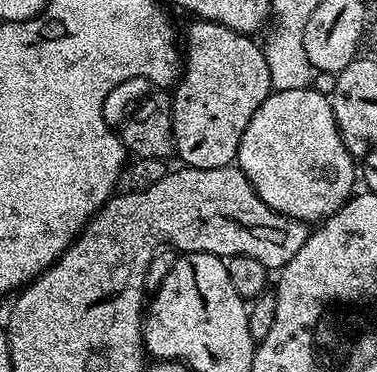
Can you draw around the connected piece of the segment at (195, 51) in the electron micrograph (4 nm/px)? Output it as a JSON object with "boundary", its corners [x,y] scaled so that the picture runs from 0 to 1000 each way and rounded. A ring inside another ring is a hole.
{"boundary":[[[515,54],[504,83],[488,91],[488,185],[456,242],[456,272],[451,277],[451,309],[456,312],[456,355],[462,358],[462,398],[469,422],[483,422],[480,444],[493,452],[584,452],[613,444],[631,422],[637,398],[637,366],[647,366],[647,344],[658,344],[658,323],[679,312],[679,290],[700,280],[700,269],[721,250],[716,239],[716,207],[711,204],[711,161],[703,132],[674,116],[671,99],[650,91],[629,91],[615,75],[589,70],[581,59],[552,59],[544,54]]]}

